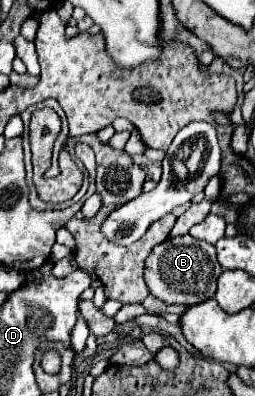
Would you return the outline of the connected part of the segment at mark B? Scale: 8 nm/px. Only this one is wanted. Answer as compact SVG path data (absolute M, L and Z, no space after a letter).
M189 234L175 236L157 244L145 260L145 282L149 292L167 304L193 306L213 298L221 272L223 268L217 262L215 246L197 240Z

